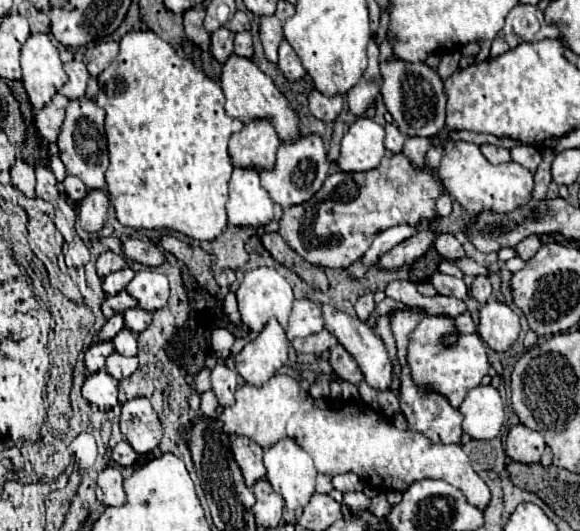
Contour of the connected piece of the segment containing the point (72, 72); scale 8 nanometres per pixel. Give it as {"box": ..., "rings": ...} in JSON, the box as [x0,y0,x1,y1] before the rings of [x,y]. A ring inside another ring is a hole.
{"box":[60,62,90,98],"rings":[[[66,62],[64,70],[68,74],[68,82],[60,88],[60,94],[64,94],[66,98],[82,98],[84,90],[86,90],[86,82],[90,78],[86,66],[82,62]]]}

